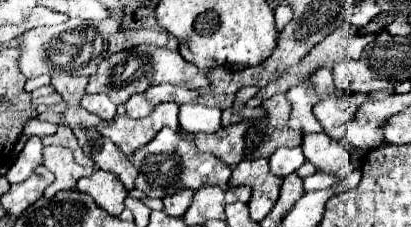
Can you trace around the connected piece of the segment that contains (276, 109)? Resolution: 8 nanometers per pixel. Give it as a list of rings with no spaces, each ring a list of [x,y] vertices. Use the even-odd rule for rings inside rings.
[[[275,94],[269,100],[265,100],[261,104],[261,108],[265,110],[265,118],[255,118],[255,120],[243,120],[239,124],[227,126],[227,128],[219,128],[213,134],[185,134],[187,138],[191,138],[199,152],[211,152],[215,156],[219,156],[221,160],[225,160],[225,164],[229,168],[235,168],[241,160],[249,160],[249,158],[269,158],[277,148],[281,146],[299,146],[303,140],[303,132],[297,132],[293,128],[289,128],[289,112],[291,112],[291,104],[287,100],[285,94]]]

